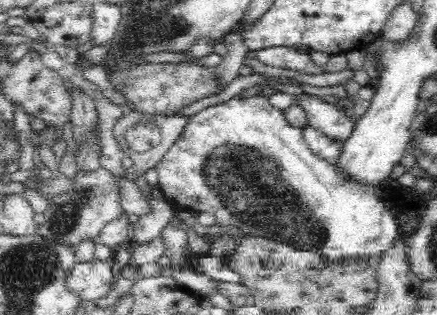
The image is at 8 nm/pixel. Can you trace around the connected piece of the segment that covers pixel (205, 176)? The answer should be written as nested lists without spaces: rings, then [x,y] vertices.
[[[255,95],[253,98],[233,98],[229,102],[209,106],[205,110],[201,110],[199,114],[195,114],[195,118],[187,120],[181,136],[162,157],[156,171],[159,172],[158,179],[161,190],[168,201],[181,211],[212,212],[215,214],[216,224],[219,224],[219,226],[235,226],[235,228],[241,228],[245,236],[261,236],[281,241],[283,244],[290,244],[305,251],[315,251],[334,263],[352,262],[353,260],[363,261],[367,260],[369,256],[381,256],[392,247],[393,240],[396,239],[398,234],[395,218],[390,212],[387,212],[383,203],[379,202],[378,197],[372,190],[373,187],[346,178],[346,175],[342,174],[342,171],[338,170],[337,167],[333,167],[332,163],[323,161],[309,148],[302,130],[297,127],[293,128],[285,119],[283,111],[273,107],[267,97],[261,97],[261,95]]]

